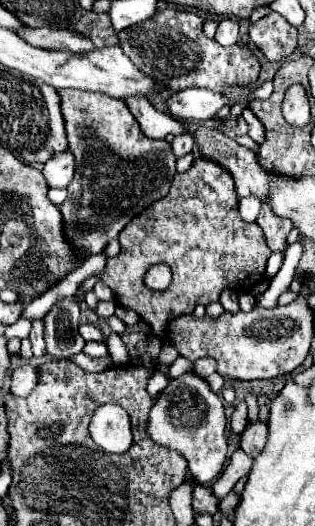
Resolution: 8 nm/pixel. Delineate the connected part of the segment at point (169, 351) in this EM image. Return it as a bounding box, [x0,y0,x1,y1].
[157,345,179,365]

